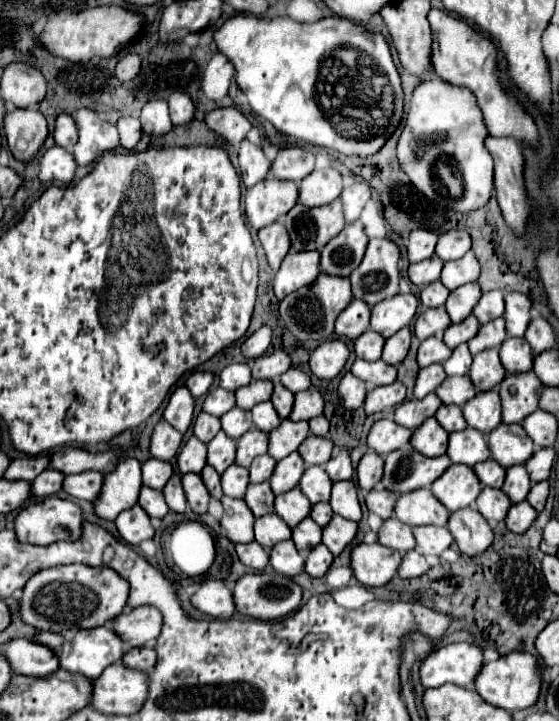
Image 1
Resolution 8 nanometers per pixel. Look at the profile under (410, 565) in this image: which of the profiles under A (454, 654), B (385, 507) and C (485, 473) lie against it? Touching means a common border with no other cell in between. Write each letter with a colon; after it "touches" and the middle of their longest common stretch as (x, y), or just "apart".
A: apart
B: apart
C: apart

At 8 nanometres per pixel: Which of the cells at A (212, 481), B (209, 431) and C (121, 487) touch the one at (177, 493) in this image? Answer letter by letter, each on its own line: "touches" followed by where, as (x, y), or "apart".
A: apart
B: apart
C: apart

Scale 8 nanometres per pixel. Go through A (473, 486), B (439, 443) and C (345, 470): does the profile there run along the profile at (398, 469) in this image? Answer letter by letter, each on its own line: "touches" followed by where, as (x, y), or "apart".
A: touches (440, 475)
B: touches (424, 454)
C: apart

